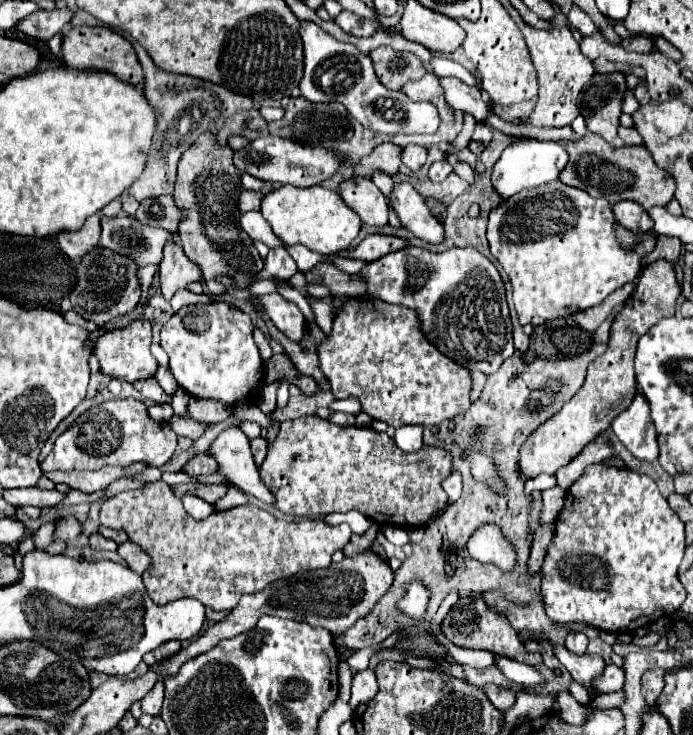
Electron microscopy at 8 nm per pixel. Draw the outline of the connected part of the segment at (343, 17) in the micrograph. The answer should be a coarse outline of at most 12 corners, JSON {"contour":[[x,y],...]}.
{"contour":[[343,10],[335,22],[353,36],[373,36],[373,20]]}

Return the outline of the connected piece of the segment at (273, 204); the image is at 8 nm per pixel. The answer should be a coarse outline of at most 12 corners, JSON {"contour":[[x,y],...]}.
{"contour":[[279,186],[261,212],[285,246],[347,250],[361,218],[337,192]]}

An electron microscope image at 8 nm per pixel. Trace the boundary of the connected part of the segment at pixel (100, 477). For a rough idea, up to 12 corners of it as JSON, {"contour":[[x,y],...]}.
{"contour":[[145,464],[105,466],[97,472],[49,472],[53,482],[91,494],[119,478],[133,478]]}

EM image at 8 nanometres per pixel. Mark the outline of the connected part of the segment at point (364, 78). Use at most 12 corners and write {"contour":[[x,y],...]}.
{"contour":[[301,22],[309,102],[433,134],[437,108],[385,88],[371,58]]}

